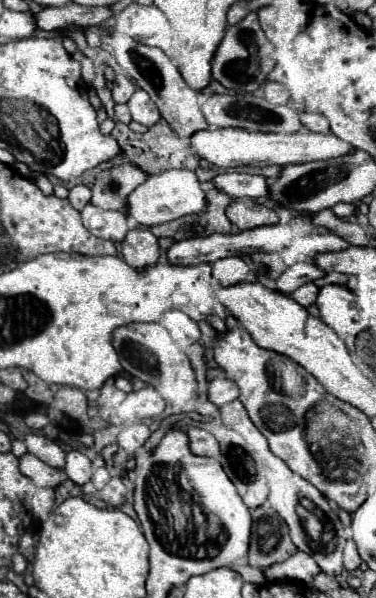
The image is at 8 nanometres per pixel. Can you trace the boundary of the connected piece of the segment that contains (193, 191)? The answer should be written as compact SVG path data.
M168 169L156 175L150 175L142 185L138 185L126 197L126 215L132 217L142 227L152 227L158 223L166 223L178 219L188 213L200 213L204 209L204 193L200 191L198 179L188 169Z

